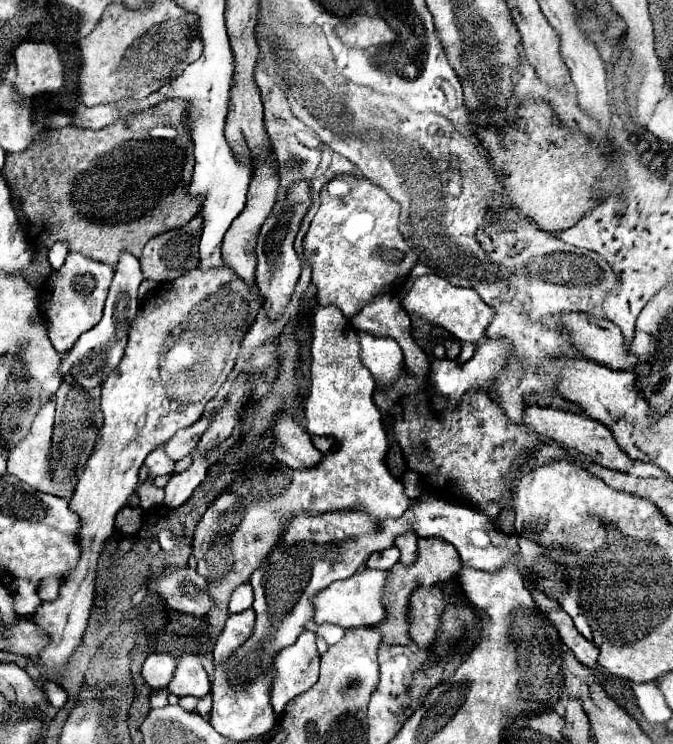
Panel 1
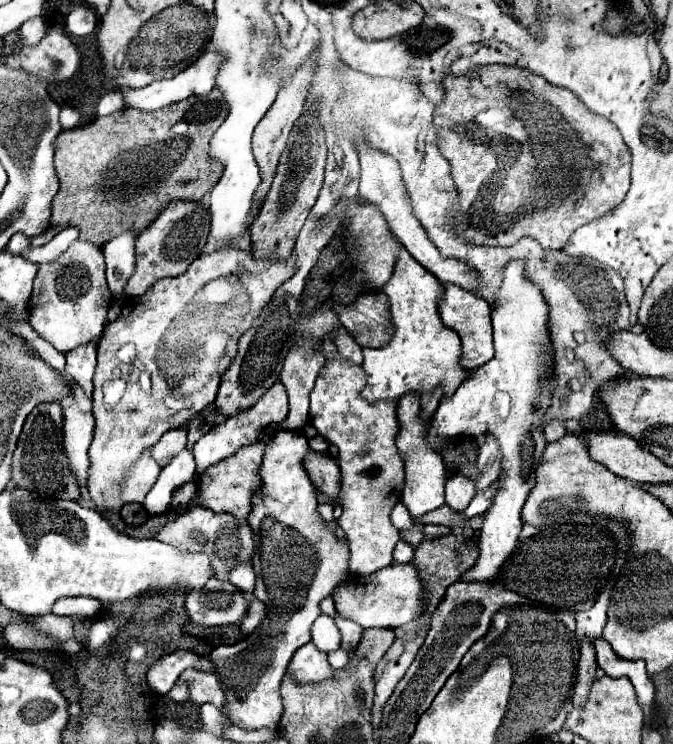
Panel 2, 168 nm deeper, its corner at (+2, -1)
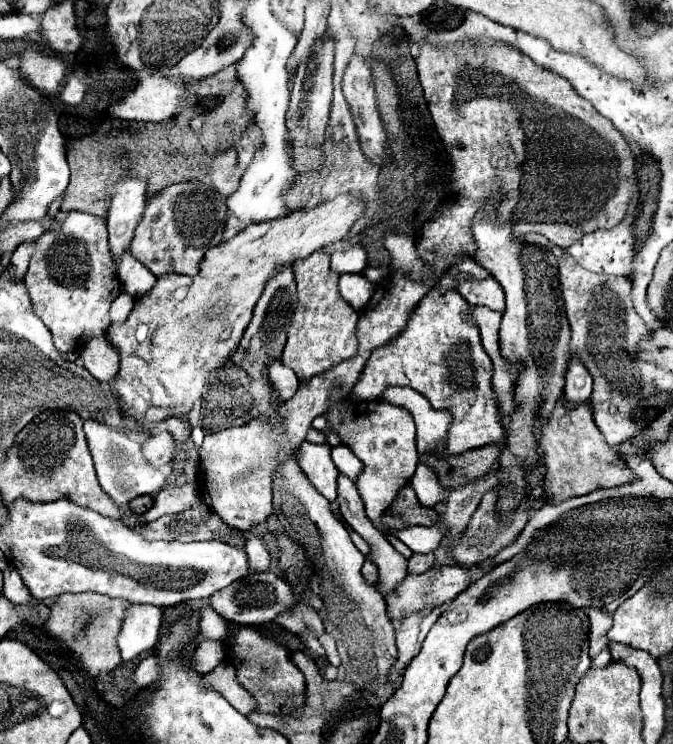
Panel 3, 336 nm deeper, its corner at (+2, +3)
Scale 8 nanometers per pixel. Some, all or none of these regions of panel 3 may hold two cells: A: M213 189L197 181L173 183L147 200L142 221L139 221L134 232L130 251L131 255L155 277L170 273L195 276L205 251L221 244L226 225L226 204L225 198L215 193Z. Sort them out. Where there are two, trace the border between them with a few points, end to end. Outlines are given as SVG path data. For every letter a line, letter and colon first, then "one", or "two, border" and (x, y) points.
A: one

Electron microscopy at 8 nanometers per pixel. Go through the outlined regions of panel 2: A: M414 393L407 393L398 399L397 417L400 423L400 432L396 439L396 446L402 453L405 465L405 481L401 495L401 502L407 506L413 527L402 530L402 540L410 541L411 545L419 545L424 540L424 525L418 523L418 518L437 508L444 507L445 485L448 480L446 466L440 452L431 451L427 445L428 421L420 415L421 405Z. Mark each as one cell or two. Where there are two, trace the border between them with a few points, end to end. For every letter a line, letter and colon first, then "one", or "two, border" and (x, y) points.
A: one

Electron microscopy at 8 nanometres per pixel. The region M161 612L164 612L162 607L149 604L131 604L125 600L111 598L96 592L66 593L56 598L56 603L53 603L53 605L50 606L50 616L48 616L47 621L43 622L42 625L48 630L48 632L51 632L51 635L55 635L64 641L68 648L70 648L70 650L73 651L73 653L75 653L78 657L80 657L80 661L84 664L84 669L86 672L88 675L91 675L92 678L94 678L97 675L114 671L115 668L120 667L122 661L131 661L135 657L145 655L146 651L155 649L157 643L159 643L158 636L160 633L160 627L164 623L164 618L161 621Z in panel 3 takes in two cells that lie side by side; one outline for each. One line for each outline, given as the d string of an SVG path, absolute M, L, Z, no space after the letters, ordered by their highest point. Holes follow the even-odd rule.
M96 592L66 593L56 598L56 603L50 606L50 616L42 625L80 657L86 672L94 678L114 671L122 663L116 636L122 627L124 611L130 605L131 603L125 600Z
M131 604L126 611L120 627L118 636L116 636L116 645L119 649L119 654L122 656L122 661L131 661L135 657L145 655L146 651L155 649L160 633L160 627L164 623L164 618L161 621L161 612L164 612L162 607L149 604Z

